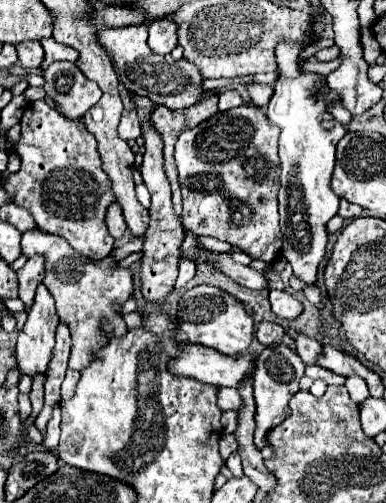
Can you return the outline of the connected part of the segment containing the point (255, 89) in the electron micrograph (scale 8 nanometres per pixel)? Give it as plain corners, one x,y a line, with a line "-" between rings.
253,82
253,84
247,86
253,104
255,104
255,106
261,106
261,108
269,104
269,100
271,100
271,96
273,96
273,88
275,88
273,84
259,84
259,82

